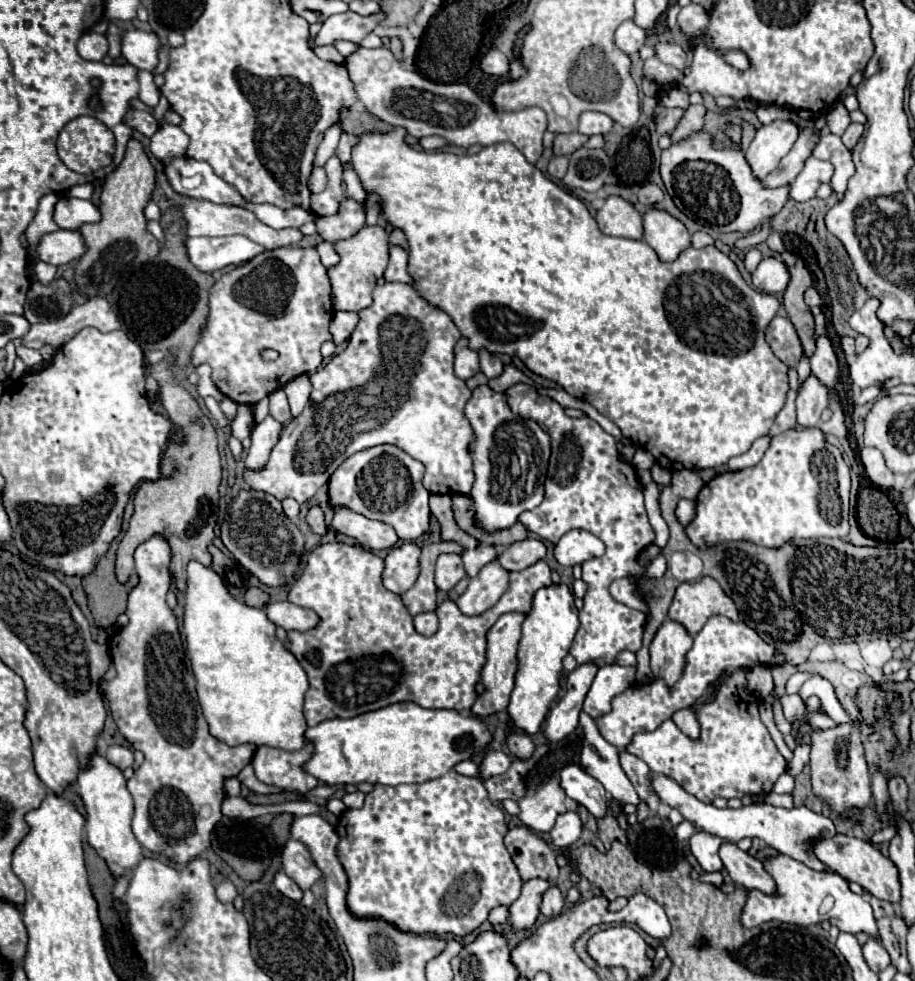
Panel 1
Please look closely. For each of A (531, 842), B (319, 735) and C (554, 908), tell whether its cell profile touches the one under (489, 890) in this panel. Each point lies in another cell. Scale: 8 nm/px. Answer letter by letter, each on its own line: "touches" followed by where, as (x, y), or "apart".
A: touches (511, 856)
B: touches (414, 782)
C: apart

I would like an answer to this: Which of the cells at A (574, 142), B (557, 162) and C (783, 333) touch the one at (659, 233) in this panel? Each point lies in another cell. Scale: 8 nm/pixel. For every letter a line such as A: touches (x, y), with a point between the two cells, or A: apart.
A: apart
B: apart
C: apart

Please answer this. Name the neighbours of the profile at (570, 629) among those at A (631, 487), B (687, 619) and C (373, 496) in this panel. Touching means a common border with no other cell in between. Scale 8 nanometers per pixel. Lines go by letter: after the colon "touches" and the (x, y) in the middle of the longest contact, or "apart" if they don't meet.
A: touches (577, 631)
B: apart
C: apart

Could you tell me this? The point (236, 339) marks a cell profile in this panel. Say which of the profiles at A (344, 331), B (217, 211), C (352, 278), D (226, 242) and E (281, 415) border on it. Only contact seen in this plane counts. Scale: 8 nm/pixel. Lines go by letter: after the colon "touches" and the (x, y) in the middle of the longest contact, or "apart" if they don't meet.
A: touches (329, 324)
B: touches (281, 246)
C: touches (330, 290)
D: touches (242, 263)
E: touches (275, 390)

